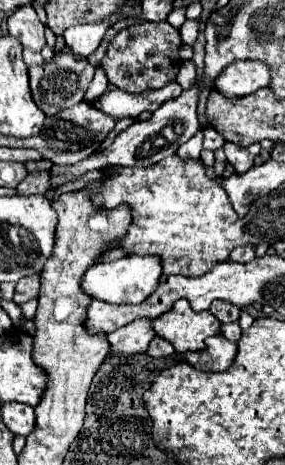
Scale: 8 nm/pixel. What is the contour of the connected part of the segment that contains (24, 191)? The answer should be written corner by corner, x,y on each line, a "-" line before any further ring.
38,169
26,175
26,179
18,185
18,195
34,195
34,193
46,193
50,187
50,169

